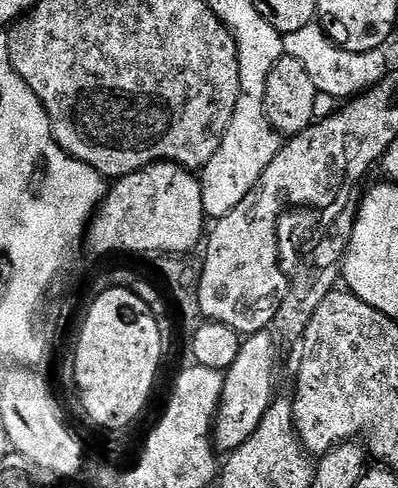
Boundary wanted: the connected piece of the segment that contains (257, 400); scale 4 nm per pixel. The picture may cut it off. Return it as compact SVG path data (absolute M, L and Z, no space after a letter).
M271 331L251 333L241 343L234 366L230 366L224 373L220 408L216 412L216 422L212 430L215 447L221 453L224 451L224 454L231 454L238 446L242 446L242 442L246 442L246 438L250 438L250 434L258 430L258 422L262 422L266 410L272 404L274 399L272 379L276 376L276 347L278 344Z

